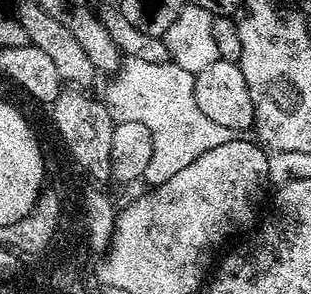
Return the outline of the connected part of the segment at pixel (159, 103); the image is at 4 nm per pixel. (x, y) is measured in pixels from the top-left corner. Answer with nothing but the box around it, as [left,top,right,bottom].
[105,57,234,185]

